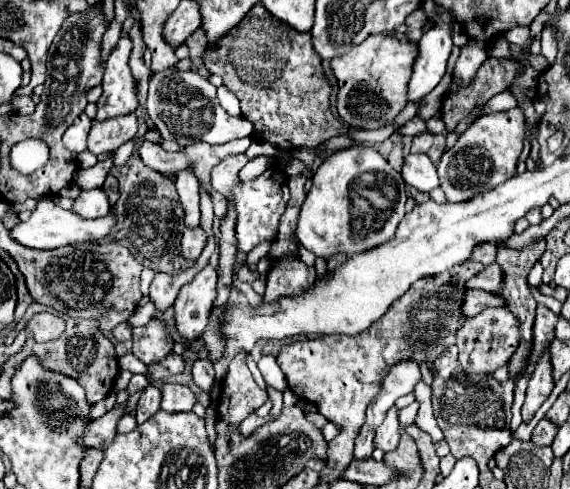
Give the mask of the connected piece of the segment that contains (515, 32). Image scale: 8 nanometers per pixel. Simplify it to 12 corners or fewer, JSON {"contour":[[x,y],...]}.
{"contour":[[516,26],[504,38],[522,48],[530,40],[530,26]]}

